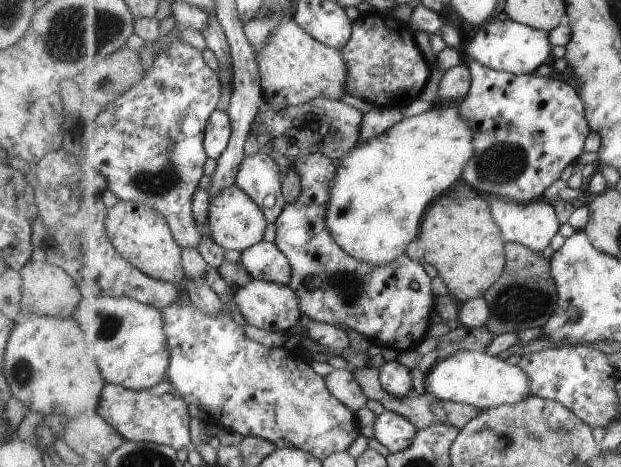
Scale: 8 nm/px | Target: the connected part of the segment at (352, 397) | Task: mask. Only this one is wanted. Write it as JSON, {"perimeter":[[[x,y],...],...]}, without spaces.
{"perimeter":[[[335,369],[323,378],[327,382],[329,392],[350,410],[356,412],[369,402],[354,372],[349,372],[346,369]]]}

